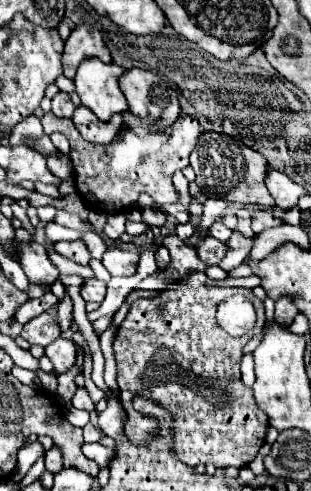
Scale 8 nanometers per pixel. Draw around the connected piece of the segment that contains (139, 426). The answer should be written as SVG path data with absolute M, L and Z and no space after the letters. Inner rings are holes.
M177 288L167 290L167 298L135 300L113 342L119 400L127 412L127 438L133 442L147 438L145 416L139 416L133 408L133 398L153 398L171 412L173 446L183 464L197 466L211 462L217 468L247 466L265 442L269 422L257 408L253 390L241 382L239 362L243 346L253 334L261 332L263 322L263 302L243 288ZM237 292L247 294L257 310L257 324L253 332L243 338L231 338L215 326L219 302ZM203 382L219 388L201 388Z

